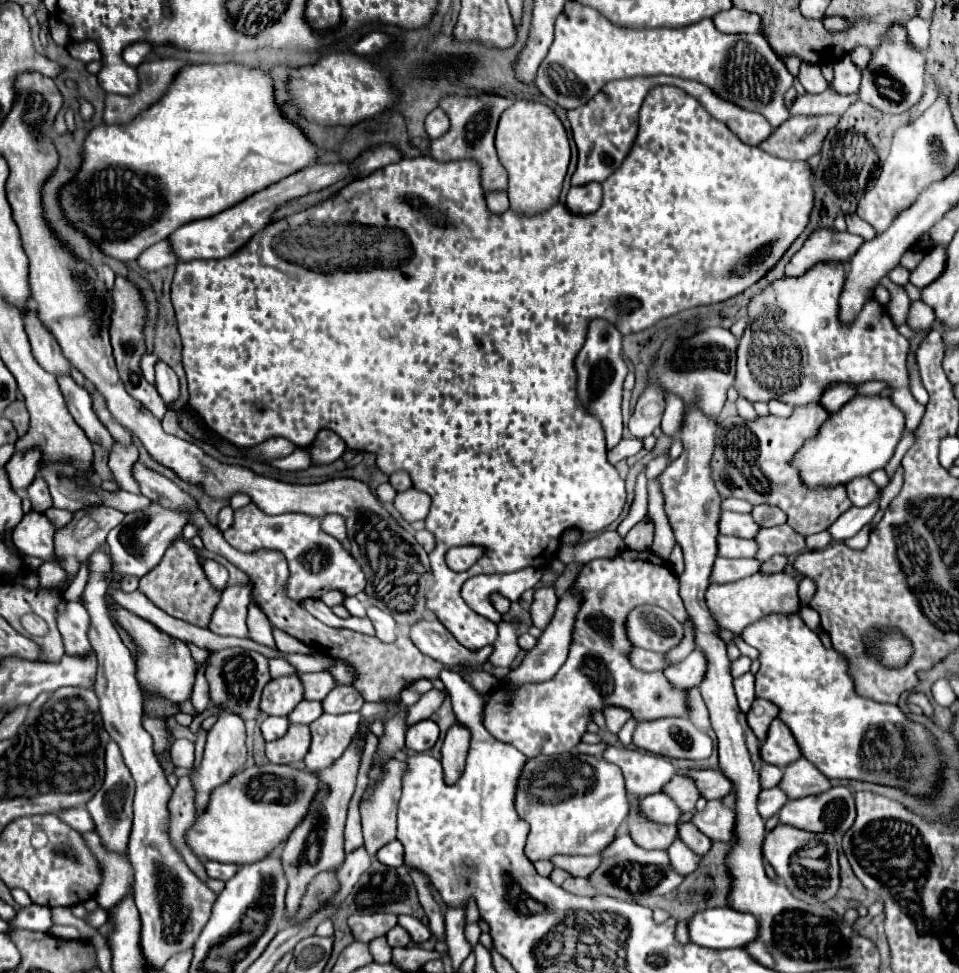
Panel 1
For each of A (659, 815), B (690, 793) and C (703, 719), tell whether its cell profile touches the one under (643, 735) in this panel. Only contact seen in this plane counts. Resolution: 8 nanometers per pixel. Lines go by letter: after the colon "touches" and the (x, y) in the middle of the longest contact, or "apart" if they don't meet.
A: apart
B: apart
C: touches (697, 727)

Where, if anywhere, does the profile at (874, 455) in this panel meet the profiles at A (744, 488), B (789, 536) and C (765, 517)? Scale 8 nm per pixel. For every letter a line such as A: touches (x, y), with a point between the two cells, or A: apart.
A: touches (799, 472)
B: apart
C: apart

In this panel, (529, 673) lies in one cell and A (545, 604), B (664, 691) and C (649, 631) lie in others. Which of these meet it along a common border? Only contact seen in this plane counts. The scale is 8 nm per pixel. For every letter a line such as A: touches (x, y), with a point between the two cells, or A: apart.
A: touches (553, 612)
B: touches (568, 647)
C: apart

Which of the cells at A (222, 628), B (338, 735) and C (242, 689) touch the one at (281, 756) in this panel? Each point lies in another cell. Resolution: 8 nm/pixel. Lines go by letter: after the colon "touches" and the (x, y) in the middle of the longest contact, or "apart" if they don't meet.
A: apart
B: touches (310, 743)
C: apart

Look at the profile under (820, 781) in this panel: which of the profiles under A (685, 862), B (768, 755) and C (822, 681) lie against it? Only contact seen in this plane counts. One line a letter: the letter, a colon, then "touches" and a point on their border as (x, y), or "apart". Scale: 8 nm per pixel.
A: apart
B: touches (791, 762)
C: touches (817, 769)

